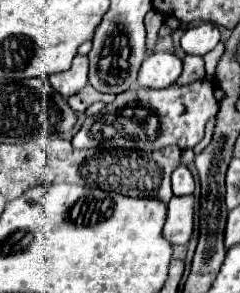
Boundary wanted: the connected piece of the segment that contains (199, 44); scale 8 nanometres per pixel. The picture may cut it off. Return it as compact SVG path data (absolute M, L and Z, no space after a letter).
M201 22L201 24L185 30L185 34L181 36L181 48L185 50L185 54L203 56L219 44L219 38L221 38L221 34L215 24Z

